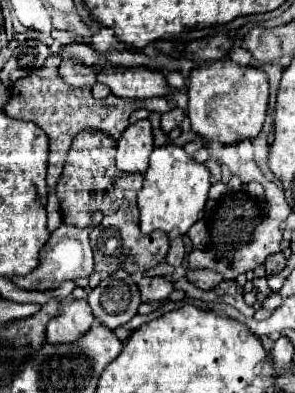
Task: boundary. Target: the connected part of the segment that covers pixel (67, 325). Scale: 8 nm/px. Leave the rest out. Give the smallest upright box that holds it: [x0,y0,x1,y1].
[46,299,94,345]

